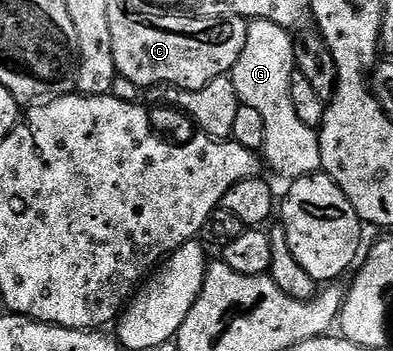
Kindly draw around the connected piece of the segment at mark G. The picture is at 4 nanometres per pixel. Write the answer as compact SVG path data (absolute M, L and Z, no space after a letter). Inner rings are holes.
M251 19L248 23L248 41L240 61L236 61L232 78L236 85L238 102L260 112L264 121L264 163L286 181L322 171L320 141L315 128L304 125L292 105L292 77L294 66L295 36L269 19ZM266 155L266 159L265 159Z

